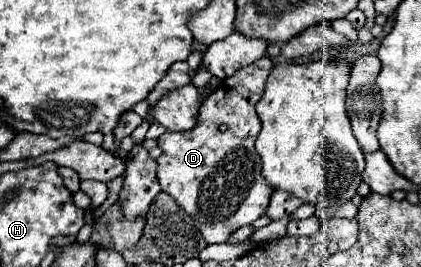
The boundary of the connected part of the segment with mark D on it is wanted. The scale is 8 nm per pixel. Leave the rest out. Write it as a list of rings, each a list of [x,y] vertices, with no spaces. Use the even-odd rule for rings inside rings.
[[[263,57],[223,79],[205,99],[205,107],[201,107],[201,125],[197,129],[185,133],[167,131],[159,137],[163,155],[157,159],[157,179],[161,189],[193,217],[207,243],[225,243],[235,229],[251,225],[269,205],[273,189],[269,189],[261,177],[261,161],[253,145],[261,131],[255,105],[263,97],[271,67],[273,61]],[[219,125],[227,129],[219,131]]]

